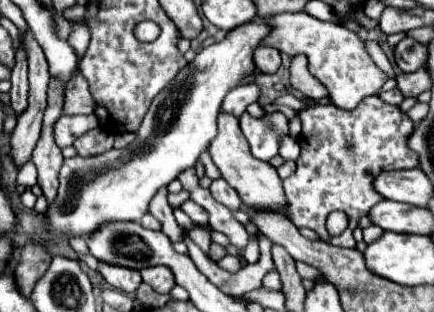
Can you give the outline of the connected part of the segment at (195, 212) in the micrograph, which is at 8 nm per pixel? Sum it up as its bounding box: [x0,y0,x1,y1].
[180,201,208,223]

